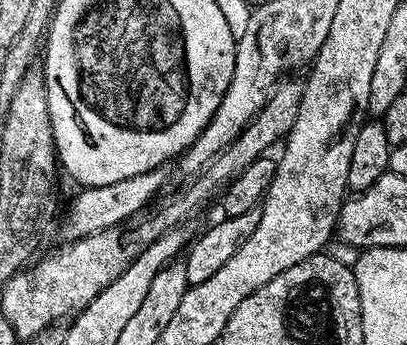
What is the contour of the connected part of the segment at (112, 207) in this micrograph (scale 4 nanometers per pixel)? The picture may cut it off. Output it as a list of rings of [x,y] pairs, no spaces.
[[[159,167],[140,175],[134,175],[132,179],[120,179],[120,183],[79,188],[77,190],[79,193],[70,201],[70,214],[67,215],[66,222],[62,225],[62,233],[67,237],[65,240],[70,243],[78,241],[82,237],[105,229],[113,229],[135,218],[159,196],[157,193],[165,187],[166,171],[165,168]]]

